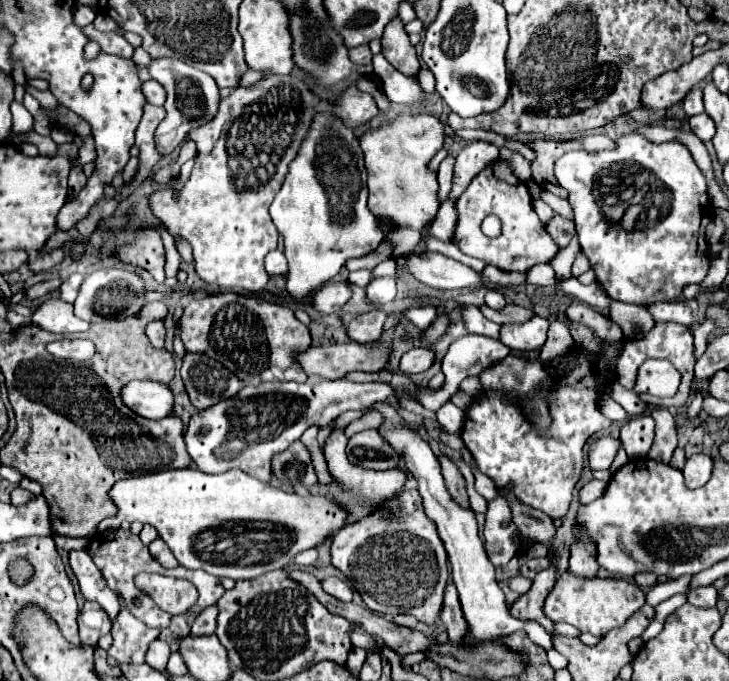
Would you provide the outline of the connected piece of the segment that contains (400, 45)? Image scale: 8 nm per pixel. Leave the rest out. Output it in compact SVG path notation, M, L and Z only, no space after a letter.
M395 18L389 26L385 26L381 44L383 44L383 52L381 52L381 54L383 54L397 70L401 70L403 74L409 74L409 76L417 78L421 66L419 66L415 48L411 46L409 36L407 36L407 32L403 30L403 22L399 22L399 18Z

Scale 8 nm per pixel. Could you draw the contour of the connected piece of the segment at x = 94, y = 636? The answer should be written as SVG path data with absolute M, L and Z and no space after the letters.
M85 602L79 614L79 636L83 644L95 646L97 640L111 632L111 618L97 602Z

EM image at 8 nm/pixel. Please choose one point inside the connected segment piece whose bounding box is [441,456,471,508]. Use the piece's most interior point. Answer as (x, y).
(455, 483)

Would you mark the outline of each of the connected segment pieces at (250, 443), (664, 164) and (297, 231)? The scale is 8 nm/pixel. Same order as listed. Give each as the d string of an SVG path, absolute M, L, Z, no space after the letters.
M345 378L321 380L319 384L267 382L259 386L245 386L233 398L217 402L215 406L191 416L185 432L187 452L203 472L221 474L231 468L239 468L261 482L269 482L273 474L271 458L299 440L309 426L325 426L347 410L365 410L389 396L393 396L393 386L389 384L355 384Z
M633 132L623 136L615 150L567 152L555 162L555 178L569 192L581 250L589 258L597 282L613 300L649 306L681 298L687 284L699 284L707 276L709 244L701 230L705 230L713 210L705 176L683 144L675 140L653 144L643 134Z
M317 112L313 116L311 128L301 144L301 150L289 164L289 174L281 190L277 192L271 208L271 218L283 234L285 240L285 256L289 260L289 274L287 274L287 290L293 298L309 296L311 290L319 288L327 280L331 280L349 258L359 258L375 250L377 246L385 254L385 260L391 246L381 244L381 228L377 218L367 208L367 174L363 166L363 154L359 148L359 140L351 128L343 124L343 120L333 112Z

